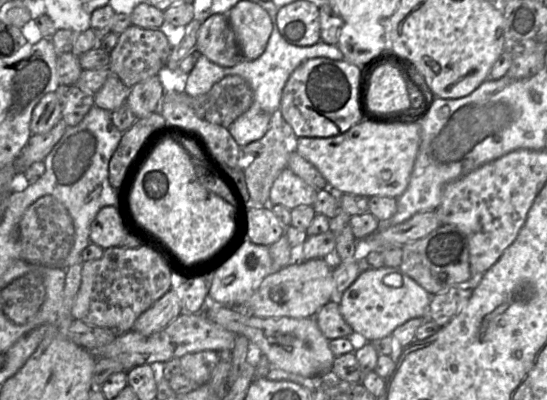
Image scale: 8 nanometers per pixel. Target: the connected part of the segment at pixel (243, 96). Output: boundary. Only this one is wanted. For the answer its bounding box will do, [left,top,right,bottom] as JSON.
[185,76,253,127]

